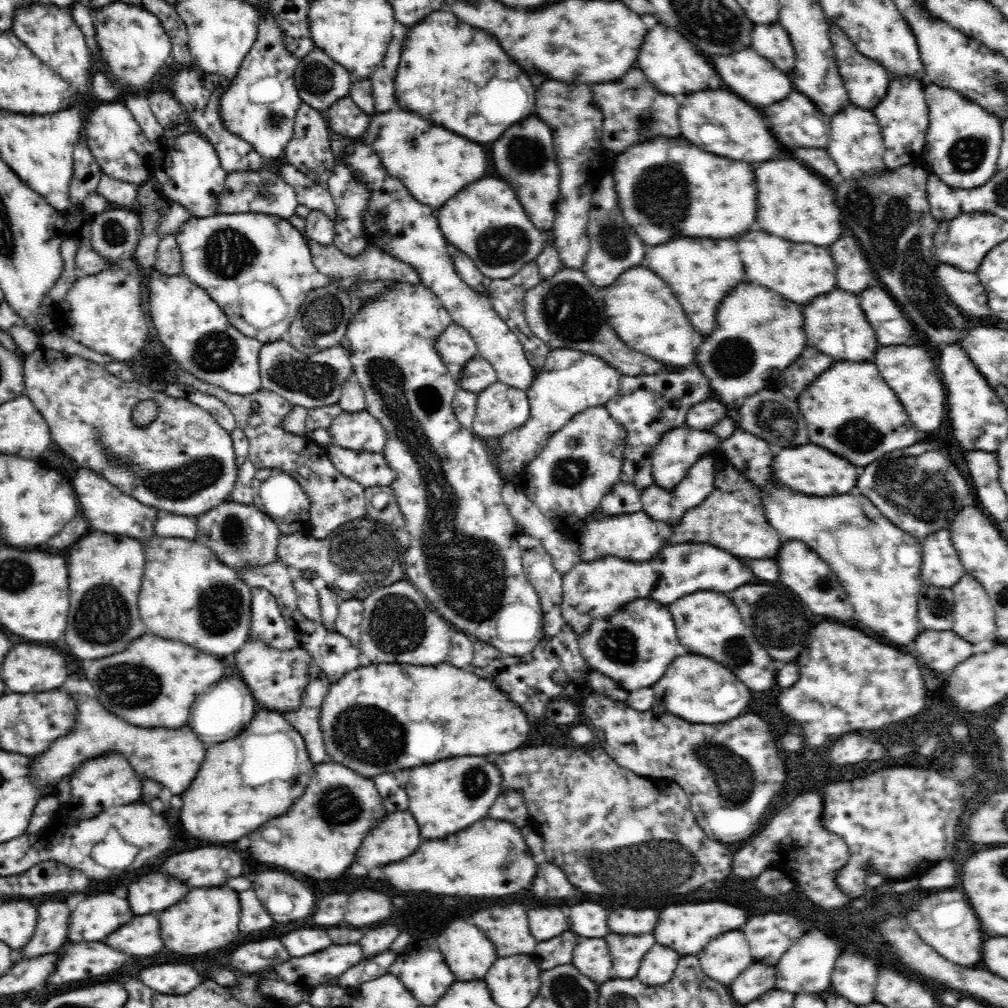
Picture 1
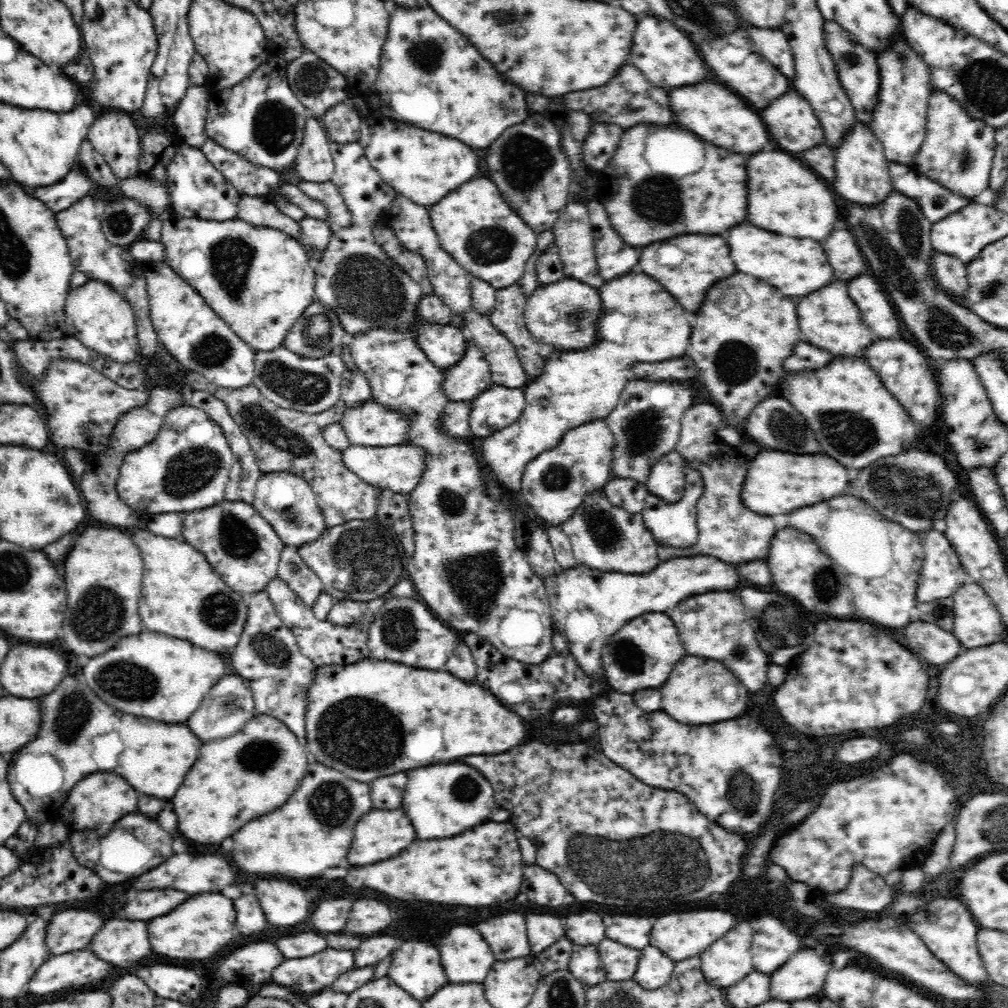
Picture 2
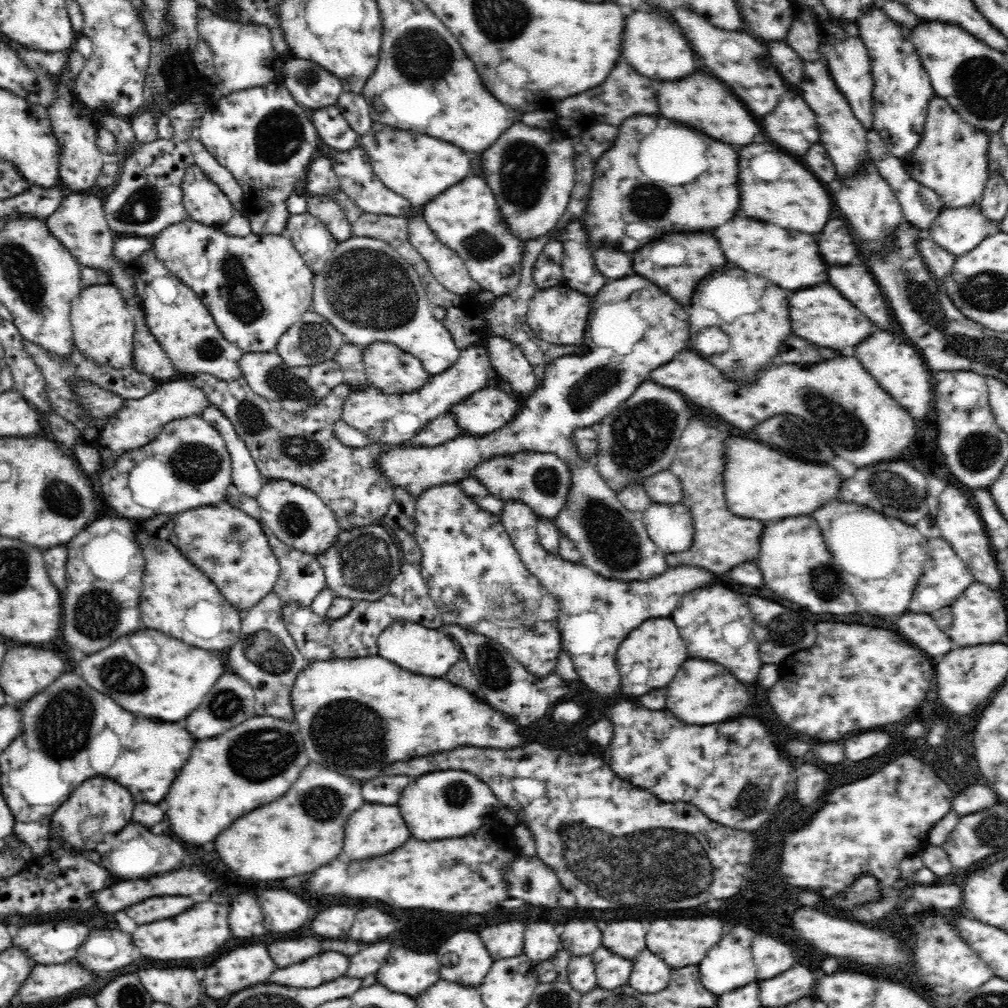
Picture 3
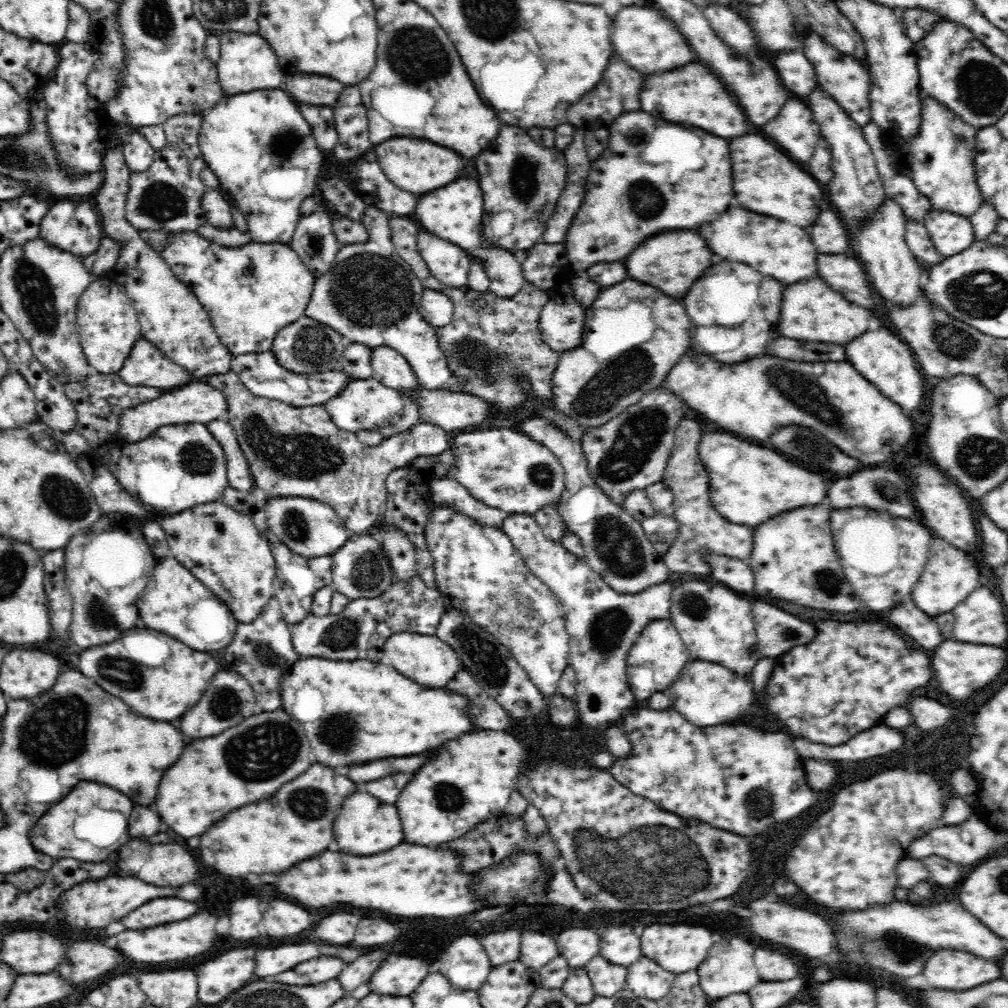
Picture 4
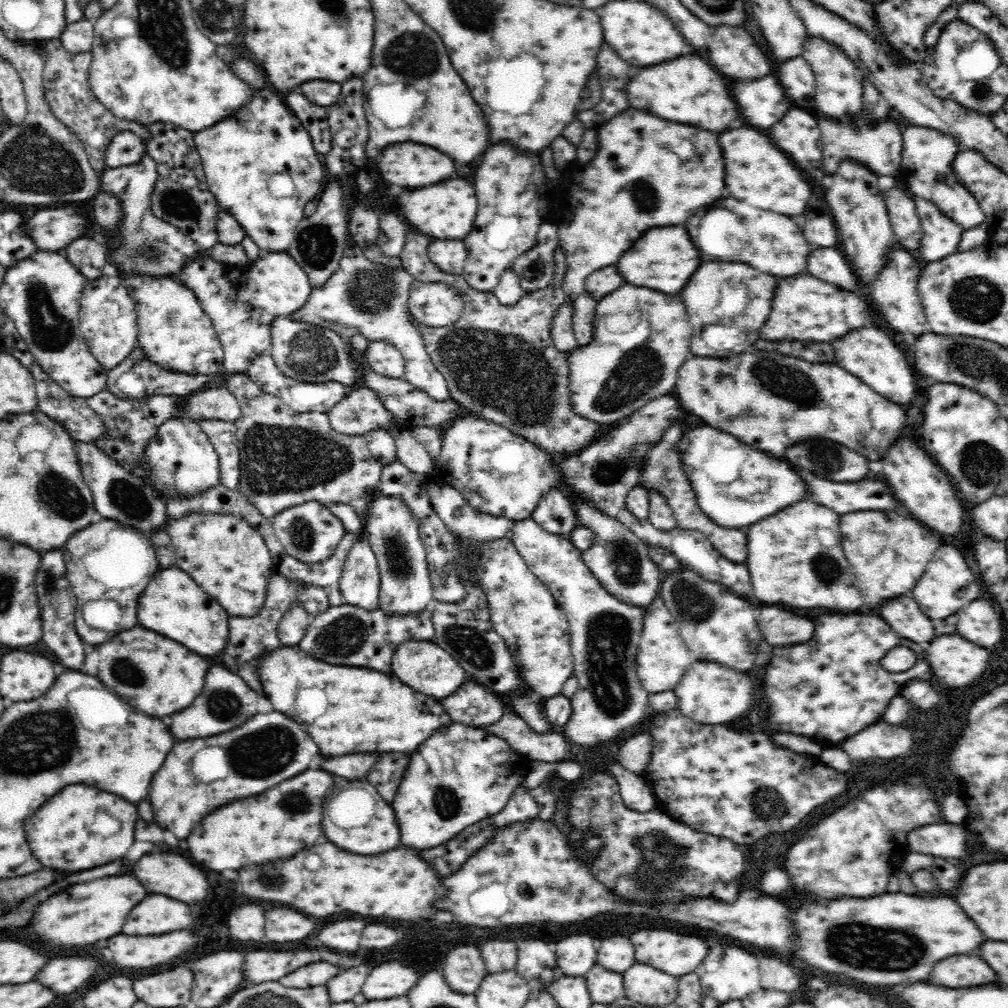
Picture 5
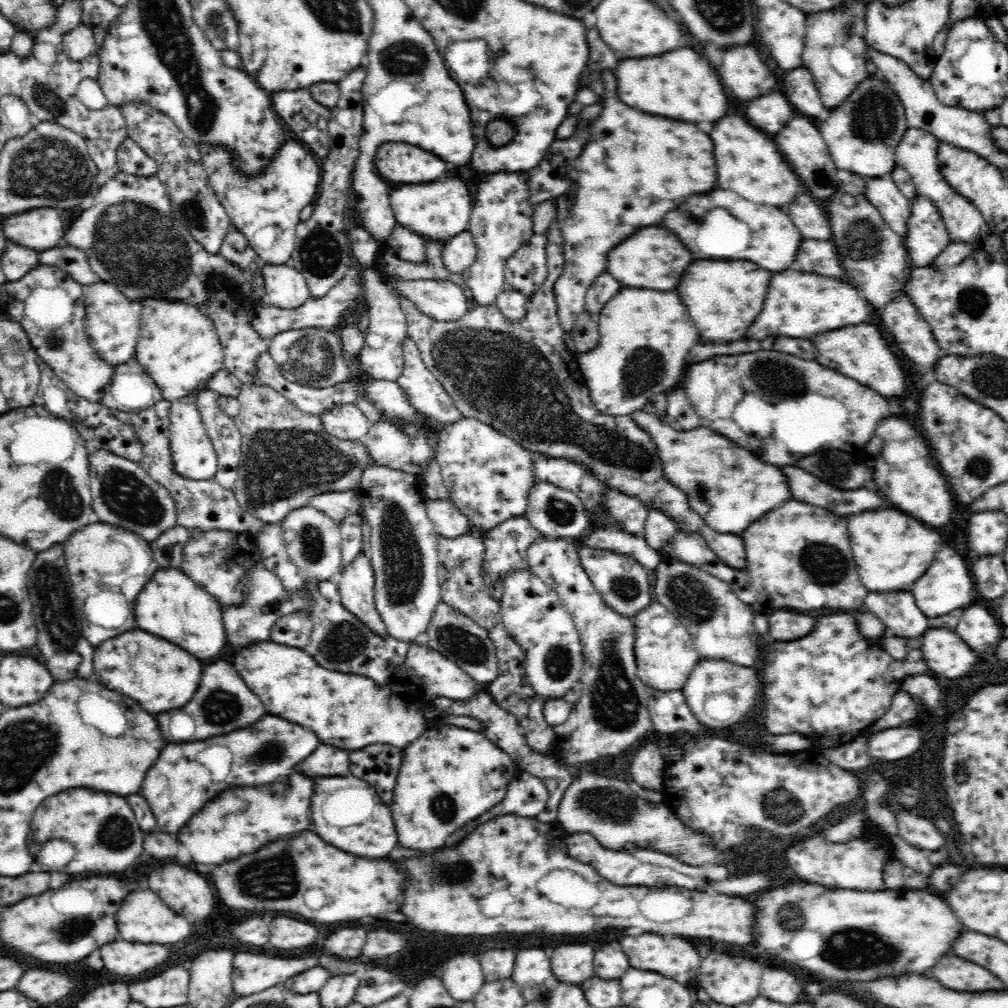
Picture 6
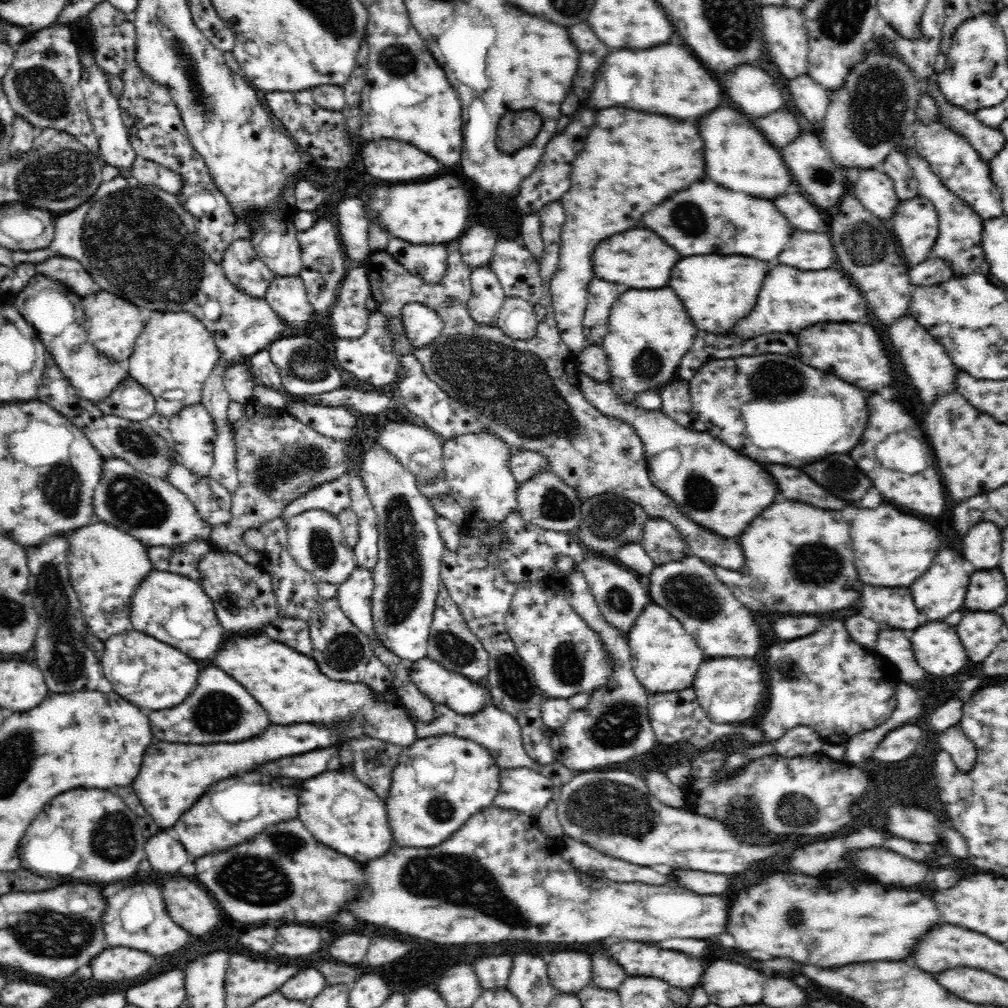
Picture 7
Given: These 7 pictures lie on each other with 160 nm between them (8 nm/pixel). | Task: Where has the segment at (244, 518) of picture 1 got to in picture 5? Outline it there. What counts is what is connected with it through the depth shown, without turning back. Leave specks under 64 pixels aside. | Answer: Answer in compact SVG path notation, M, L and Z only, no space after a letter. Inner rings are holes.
M191 514L168 520L164 528L175 551L176 566L214 597L229 616L254 616L266 598L266 584L276 565L260 531L228 514Z

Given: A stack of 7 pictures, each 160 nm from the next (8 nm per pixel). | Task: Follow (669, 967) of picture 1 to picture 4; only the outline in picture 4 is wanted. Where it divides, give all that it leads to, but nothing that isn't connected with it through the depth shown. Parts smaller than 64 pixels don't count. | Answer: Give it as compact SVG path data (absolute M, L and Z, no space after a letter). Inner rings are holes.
M642 955L627 967L626 989L641 999L656 1000L670 992L675 974L664 970L656 962Z

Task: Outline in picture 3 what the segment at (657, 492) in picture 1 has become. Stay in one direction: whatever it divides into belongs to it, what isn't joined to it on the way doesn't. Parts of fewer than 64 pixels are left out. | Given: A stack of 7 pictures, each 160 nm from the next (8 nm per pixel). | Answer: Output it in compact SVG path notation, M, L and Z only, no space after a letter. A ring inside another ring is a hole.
M652 503L641 513L648 536L665 553L682 552L692 544L694 527L690 510L682 503Z

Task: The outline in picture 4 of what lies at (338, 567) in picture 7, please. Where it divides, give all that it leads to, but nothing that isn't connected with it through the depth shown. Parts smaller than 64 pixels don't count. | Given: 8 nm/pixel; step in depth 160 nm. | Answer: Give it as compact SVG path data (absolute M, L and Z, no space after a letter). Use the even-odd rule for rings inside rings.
M271 498L265 504L265 513L268 528L292 552L309 559L333 555L348 540L346 525L337 512L328 503L316 499Z

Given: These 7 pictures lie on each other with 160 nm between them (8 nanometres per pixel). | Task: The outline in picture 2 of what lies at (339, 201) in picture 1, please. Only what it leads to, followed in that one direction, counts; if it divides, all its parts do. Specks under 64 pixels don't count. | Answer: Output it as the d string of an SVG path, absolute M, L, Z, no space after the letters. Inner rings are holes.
M332 141L330 152L335 165L331 182L340 191L350 209L354 224L335 227L323 256L314 266L315 299L334 310L347 337L386 327L414 333L416 344L441 370L454 366L466 350L465 331L452 325L425 322L417 316L417 304L424 300L422 287L382 250L373 235L373 227L396 201L397 193L372 168L359 142L340 144Z

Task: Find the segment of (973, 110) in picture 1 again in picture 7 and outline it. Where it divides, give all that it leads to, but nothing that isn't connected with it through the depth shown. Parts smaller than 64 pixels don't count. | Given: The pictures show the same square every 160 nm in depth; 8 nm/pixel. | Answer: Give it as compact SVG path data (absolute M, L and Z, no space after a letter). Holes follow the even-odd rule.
M920 156L907 158L912 173L918 180L918 193L920 197L927 198L935 207L938 220L938 236L930 250L930 257L942 259L950 265L954 277L969 275L979 268L984 261L980 246L983 234L983 219L974 212L972 207L966 205L957 195L954 195L931 170L926 160Z

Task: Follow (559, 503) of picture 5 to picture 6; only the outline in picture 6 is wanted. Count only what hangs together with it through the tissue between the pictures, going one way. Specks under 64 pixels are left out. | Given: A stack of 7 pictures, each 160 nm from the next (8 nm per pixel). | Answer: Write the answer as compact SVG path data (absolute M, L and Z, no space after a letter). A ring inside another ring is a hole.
M537 481L528 490L524 516L545 536L580 537L592 530L590 516L581 498L574 492L546 481Z

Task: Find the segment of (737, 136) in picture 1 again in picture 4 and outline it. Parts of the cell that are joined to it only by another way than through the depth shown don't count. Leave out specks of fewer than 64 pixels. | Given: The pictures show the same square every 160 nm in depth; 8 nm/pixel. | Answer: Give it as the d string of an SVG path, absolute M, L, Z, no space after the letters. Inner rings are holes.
M690 62L688 66L682 66L680 70L670 70L668 74L652 74L644 78L640 104L642 110L650 112L654 118L664 118L670 122L686 122L722 138L734 138L754 132L742 108L728 94L724 84L704 64L698 62Z

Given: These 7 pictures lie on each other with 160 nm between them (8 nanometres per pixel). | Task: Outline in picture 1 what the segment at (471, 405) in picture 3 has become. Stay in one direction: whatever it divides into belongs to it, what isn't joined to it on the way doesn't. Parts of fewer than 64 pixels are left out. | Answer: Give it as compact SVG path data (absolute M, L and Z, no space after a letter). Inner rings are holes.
M496 381L477 394L472 431L480 438L496 439L522 426L530 416L525 390Z

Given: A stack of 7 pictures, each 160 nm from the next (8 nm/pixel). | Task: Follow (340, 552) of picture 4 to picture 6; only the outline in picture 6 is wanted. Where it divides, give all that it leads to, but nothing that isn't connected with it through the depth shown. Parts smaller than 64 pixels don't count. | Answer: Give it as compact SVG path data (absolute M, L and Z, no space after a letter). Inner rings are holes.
M366 553L348 563L335 580L339 600L348 612L356 615L370 631L381 638L388 638L386 625L375 609L374 569Z

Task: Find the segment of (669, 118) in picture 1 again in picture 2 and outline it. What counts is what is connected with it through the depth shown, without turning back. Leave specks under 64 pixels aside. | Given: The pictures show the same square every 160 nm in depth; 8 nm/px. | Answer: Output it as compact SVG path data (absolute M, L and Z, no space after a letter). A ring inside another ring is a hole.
M622 66L608 84L594 88L594 90L584 90L584 92L572 92L564 96L564 105L570 111L580 111L590 114L590 119L594 123L619 124L622 128L632 128L634 124L646 122L646 124L670 124L672 112L668 104L668 94L662 88L652 86L644 74L640 74L634 66ZM638 112L640 116L622 116L622 114L634 114ZM594 114L594 116L592 116Z

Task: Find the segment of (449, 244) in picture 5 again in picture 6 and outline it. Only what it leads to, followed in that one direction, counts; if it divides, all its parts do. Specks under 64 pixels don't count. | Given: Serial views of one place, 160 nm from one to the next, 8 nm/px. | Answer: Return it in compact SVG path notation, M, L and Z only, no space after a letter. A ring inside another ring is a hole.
M467 230L445 241L442 259L450 272L461 274L476 260L476 255L476 241Z

